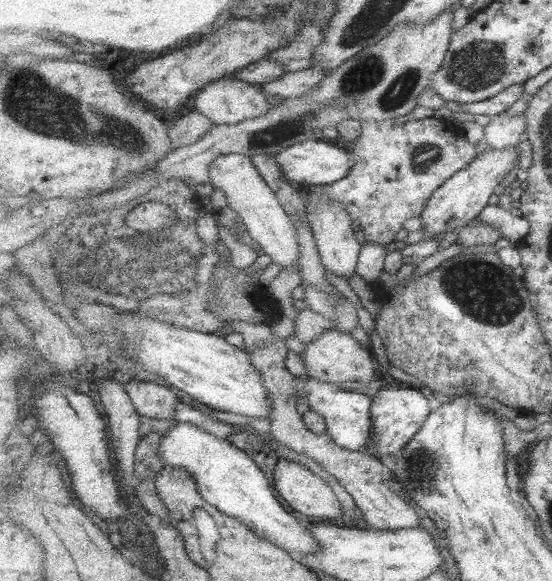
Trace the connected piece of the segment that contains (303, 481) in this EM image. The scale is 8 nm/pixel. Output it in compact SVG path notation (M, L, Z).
M285 458L279 459L274 468L275 490L294 508L309 518L342 518L345 513L342 502L336 498L334 490L328 486L324 478L319 478L304 465Z

